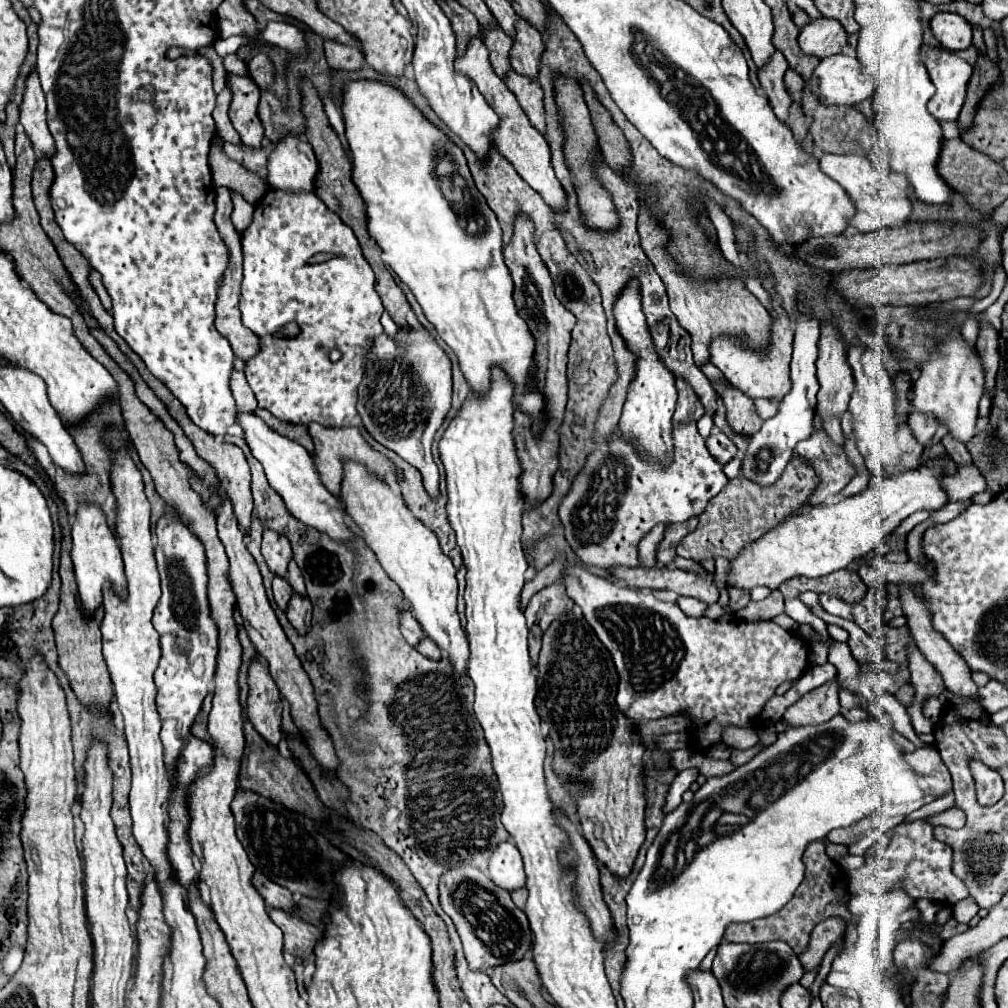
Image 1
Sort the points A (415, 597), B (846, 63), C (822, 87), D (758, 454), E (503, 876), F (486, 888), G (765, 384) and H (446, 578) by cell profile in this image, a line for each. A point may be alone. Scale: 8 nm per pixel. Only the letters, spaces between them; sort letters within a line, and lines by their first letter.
A H
B C
D
E
F
G

